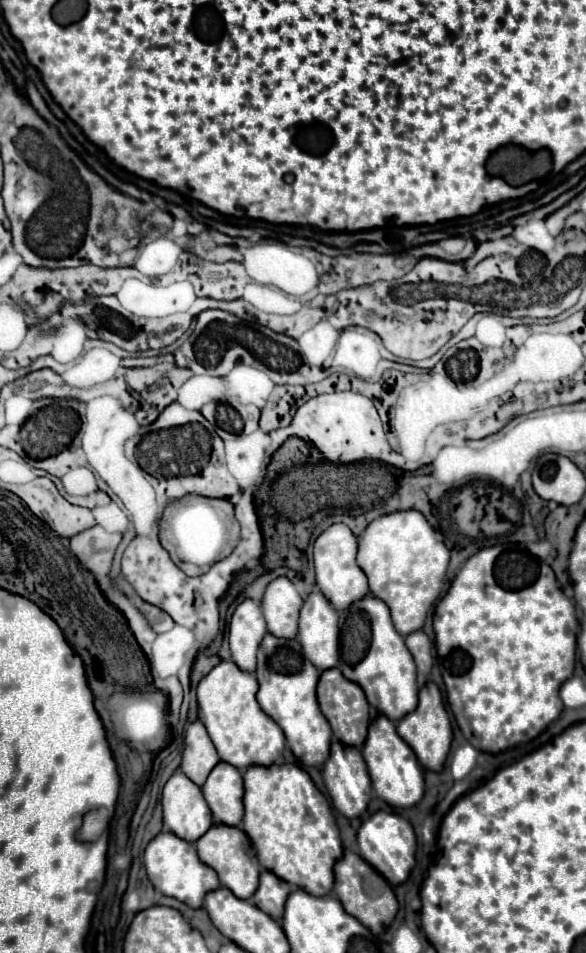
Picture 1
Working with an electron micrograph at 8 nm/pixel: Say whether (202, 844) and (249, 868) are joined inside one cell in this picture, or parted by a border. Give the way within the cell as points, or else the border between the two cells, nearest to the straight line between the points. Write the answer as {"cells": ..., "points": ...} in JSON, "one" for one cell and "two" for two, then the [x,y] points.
{"cells":"one","points":[[224,864]]}

